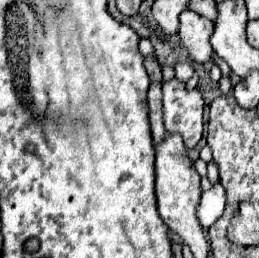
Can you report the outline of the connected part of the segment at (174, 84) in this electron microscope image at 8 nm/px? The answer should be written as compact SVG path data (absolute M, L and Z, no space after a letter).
M176 78L162 84L164 92L164 124L168 134L180 134L184 146L190 150L198 144L204 130L204 98L198 90L186 92L184 84Z

